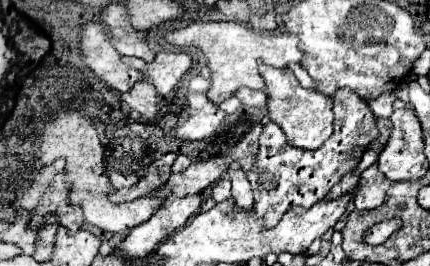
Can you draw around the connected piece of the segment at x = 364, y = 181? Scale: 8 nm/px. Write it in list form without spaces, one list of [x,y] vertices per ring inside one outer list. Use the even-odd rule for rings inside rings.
[[[372,164],[368,170],[362,172],[360,182],[358,182],[358,190],[354,192],[356,210],[380,208],[386,198],[388,188],[390,188],[390,180],[378,170],[376,164]]]

